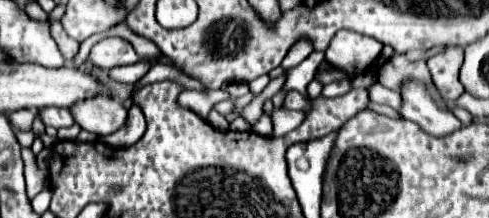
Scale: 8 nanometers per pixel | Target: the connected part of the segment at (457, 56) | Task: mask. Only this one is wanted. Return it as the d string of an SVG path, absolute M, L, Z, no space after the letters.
M445 47L441 53L427 59L433 83L445 101L455 101L463 93L459 69L463 65L463 47Z

